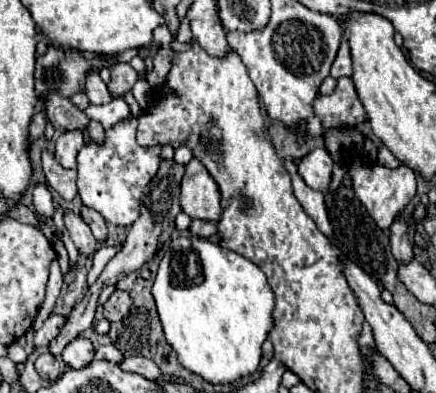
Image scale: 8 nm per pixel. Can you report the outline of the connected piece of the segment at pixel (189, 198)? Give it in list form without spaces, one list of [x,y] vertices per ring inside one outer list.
[[[192,159],[180,183],[180,207],[190,219],[216,223],[220,219],[220,191],[200,161]]]

